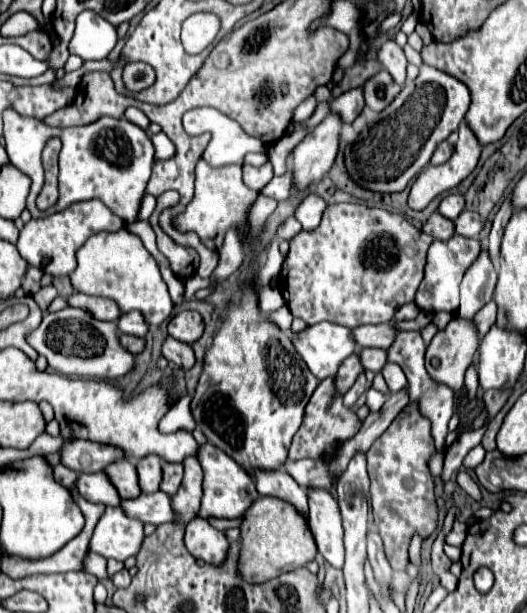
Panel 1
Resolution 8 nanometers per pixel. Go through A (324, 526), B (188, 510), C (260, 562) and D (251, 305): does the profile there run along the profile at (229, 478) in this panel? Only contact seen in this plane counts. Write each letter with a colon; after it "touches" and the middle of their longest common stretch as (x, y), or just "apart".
A: apart
B: touches (201, 483)
C: touches (249, 506)
D: touches (230, 457)

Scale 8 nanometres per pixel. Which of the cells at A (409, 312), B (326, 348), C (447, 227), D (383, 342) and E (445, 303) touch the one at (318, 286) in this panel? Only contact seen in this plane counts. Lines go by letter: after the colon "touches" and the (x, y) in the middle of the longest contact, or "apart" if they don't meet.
A: touches (401, 306)
B: touches (331, 322)
C: touches (427, 234)
D: touches (372, 323)
E: touches (424, 270)

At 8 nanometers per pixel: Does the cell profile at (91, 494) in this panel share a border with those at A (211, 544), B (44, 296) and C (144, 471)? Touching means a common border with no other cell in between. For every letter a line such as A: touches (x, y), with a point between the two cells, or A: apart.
A: apart
B: apart
C: apart

